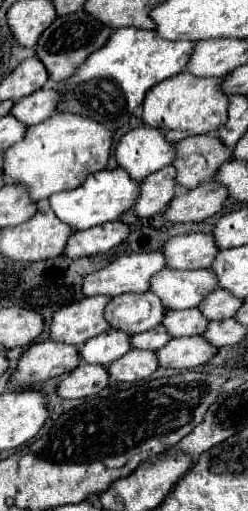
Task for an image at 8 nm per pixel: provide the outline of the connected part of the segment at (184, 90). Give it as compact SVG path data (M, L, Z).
M180 72L156 84L144 100L142 120L146 126L160 128L168 140L182 140L184 136L216 132L228 120L228 96L222 92L224 78L196 78L190 72Z

